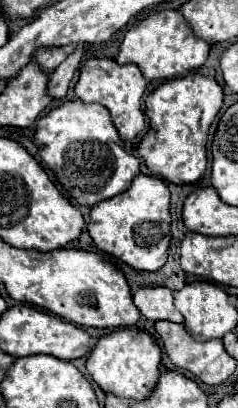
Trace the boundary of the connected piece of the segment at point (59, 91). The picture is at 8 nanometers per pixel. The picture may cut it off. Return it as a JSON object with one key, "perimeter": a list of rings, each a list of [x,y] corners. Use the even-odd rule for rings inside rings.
{"perimeter":[[[77,46],[77,50],[73,54],[69,54],[69,58],[65,58],[65,62],[61,66],[57,66],[51,74],[51,82],[49,82],[49,94],[53,98],[63,98],[67,94],[69,82],[75,74],[75,70],[79,68],[79,62],[83,58],[85,46]]]}

